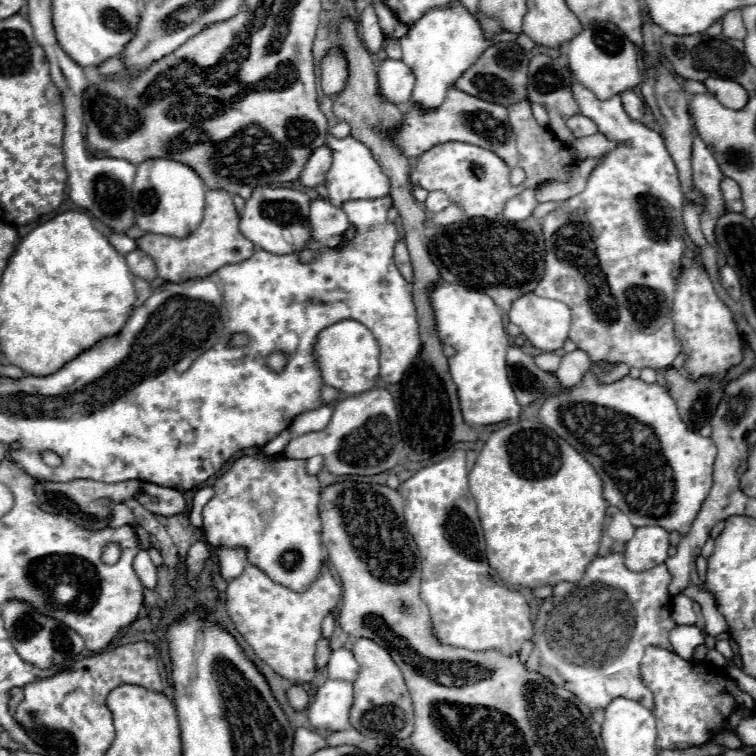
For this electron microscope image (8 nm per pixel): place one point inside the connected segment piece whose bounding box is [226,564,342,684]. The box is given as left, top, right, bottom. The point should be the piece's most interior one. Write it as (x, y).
(282, 626)

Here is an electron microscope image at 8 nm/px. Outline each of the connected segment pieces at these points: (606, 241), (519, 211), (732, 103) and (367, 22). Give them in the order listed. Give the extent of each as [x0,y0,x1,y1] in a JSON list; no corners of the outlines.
[[534,80,686,370],[504,190,538,222],[704,78,750,110],[360,6,384,54]]

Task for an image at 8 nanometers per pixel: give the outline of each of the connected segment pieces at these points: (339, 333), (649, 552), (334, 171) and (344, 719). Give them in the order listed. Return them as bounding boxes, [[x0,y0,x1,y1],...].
[[314,320,378,394],[626,526,670,572],[326,134,390,206],[308,680,354,730]]

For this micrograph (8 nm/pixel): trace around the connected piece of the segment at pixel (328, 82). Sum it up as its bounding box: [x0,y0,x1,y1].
[320,48,346,96]

